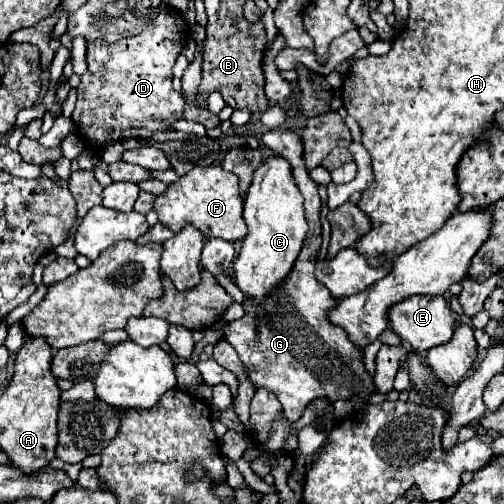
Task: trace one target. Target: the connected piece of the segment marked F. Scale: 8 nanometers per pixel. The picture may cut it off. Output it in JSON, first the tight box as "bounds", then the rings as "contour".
{"bounds":[154,166,248,242],"contour":[[[220,166],[216,168],[194,168],[190,174],[182,176],[178,182],[170,184],[166,194],[158,196],[154,210],[162,224],[166,224],[174,234],[184,226],[196,226],[206,238],[224,238],[230,242],[244,240],[248,228],[242,220],[242,194],[238,188],[238,178]]]}

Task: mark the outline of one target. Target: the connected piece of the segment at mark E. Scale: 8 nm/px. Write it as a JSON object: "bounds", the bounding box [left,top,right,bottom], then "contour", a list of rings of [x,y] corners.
{"bounds":[388,296,454,354],"contour":[[[412,296],[402,302],[396,302],[388,310],[388,326],[400,336],[402,342],[410,342],[408,346],[422,354],[432,346],[444,344],[452,338],[454,330],[454,318],[452,310],[448,306],[448,300],[444,296]]]}

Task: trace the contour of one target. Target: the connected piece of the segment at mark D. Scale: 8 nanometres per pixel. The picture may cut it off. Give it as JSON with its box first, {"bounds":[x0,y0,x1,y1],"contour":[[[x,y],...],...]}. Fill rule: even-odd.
{"bounds":[72,4,186,154],"contour":[[[162,4],[158,18],[142,34],[124,38],[120,42],[106,42],[102,38],[88,42],[88,70],[82,74],[82,82],[78,86],[78,100],[72,112],[72,120],[78,128],[78,134],[96,154],[110,142],[122,142],[128,138],[150,140],[154,132],[170,130],[170,124],[184,118],[184,98],[172,88],[172,66],[184,48],[184,26],[186,22],[182,14]]]}

